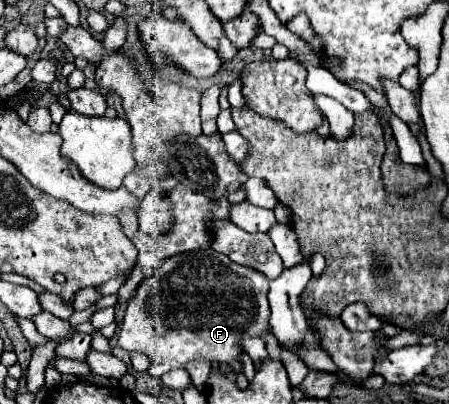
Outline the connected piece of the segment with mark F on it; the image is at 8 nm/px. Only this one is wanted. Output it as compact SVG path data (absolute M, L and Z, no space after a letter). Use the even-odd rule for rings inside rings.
M198 249L198 251L186 251L186 253L178 253L170 259L164 259L156 273L152 277L144 277L140 287L136 289L136 295L128 301L128 309L126 309L126 315L124 315L124 321L122 321L122 331L120 331L120 347L130 351L130 353L144 353L150 361L150 367L148 367L148 373L152 377L162 377L164 373L172 371L172 369L186 369L186 363L192 361L192 359L204 359L208 363L220 363L220 365L228 365L230 369L234 369L236 373L242 373L242 363L240 363L240 357L246 355L246 351L240 347L240 339L244 335L248 337L264 337L268 335L268 315L270 315L270 307L268 307L268 279L256 271L256 269L248 269L248 267L242 267L242 265L236 265L232 263L226 255L220 255L218 251L212 251L212 249Z

